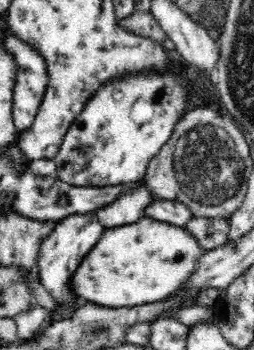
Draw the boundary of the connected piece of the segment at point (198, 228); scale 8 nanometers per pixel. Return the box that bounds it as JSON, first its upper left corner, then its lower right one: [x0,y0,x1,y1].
[185,216,231,250]

